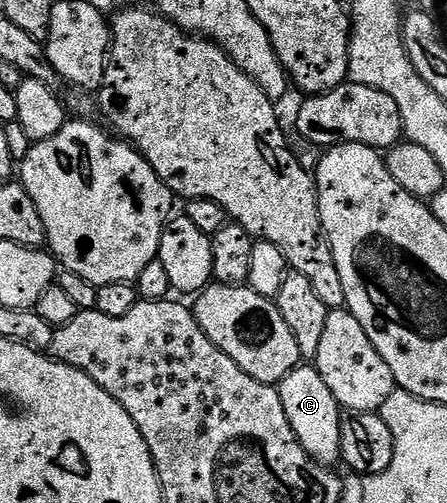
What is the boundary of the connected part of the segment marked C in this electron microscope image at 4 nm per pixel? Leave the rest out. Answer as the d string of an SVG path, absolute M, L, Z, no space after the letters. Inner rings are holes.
M299 365L279 384L283 413L287 413L287 421L291 421L291 429L303 445L303 449L316 463L333 465L341 459L341 417L343 408L335 401L335 393L327 389L327 381L323 381L316 366Z

